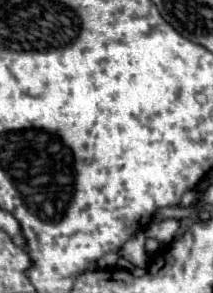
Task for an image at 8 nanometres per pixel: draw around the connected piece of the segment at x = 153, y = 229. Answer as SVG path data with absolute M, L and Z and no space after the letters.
M167 219L167 221L159 221L159 223L151 223L145 229L145 235L151 239L157 239L159 243L171 243L175 239L175 233L179 229L179 221L175 219Z

